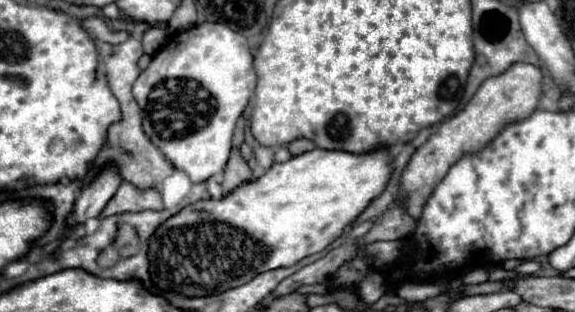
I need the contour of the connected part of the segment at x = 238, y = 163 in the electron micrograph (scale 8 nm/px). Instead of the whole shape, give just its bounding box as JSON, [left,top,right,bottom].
[222,118,256,196]

